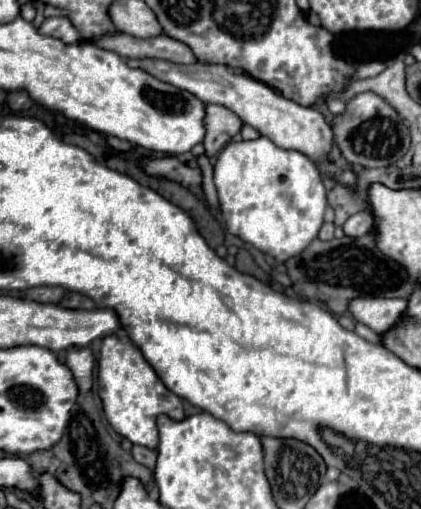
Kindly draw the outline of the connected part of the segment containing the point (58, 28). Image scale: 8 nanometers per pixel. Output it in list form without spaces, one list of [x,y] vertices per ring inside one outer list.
[[[55,16],[55,18],[47,18],[43,22],[43,26],[39,28],[41,34],[45,36],[53,36],[59,38],[63,42],[79,42],[79,32],[75,30],[73,22],[67,16]]]

